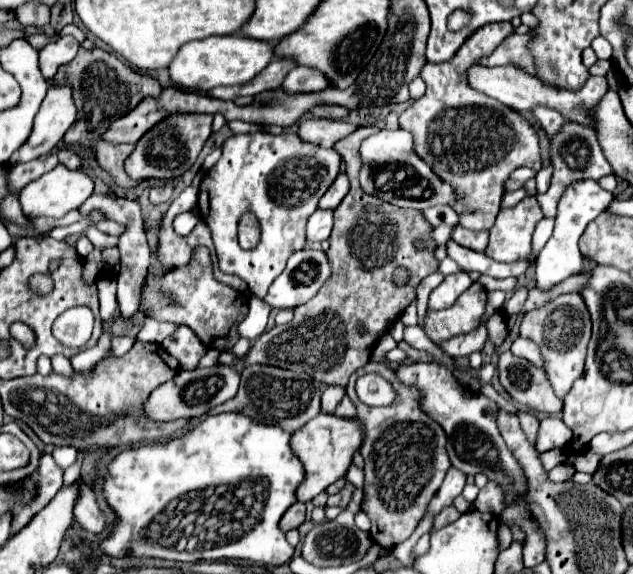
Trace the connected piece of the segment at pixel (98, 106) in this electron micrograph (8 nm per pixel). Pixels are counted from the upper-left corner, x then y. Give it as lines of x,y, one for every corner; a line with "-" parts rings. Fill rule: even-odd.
80,48
76,58
70,64
64,64
58,68
52,82
58,86
70,86
72,94
74,94
76,108
78,108
76,122
64,134
64,142
66,144
80,144
82,148
90,146
94,156
96,156
98,166
102,170
106,170
118,186
134,188
134,186
142,184
142,182
132,182
132,178
128,178
128,174
124,172
124,160
128,158
128,154
132,154
132,150
136,146
134,144
106,142
102,138
102,134
108,130
112,120
122,118
124,114
132,112
140,100
144,100
148,96
156,96
160,92
158,82
150,76
142,76
142,74
130,70
120,58
116,58
114,54
104,52
100,48
98,50
96,48
94,50

